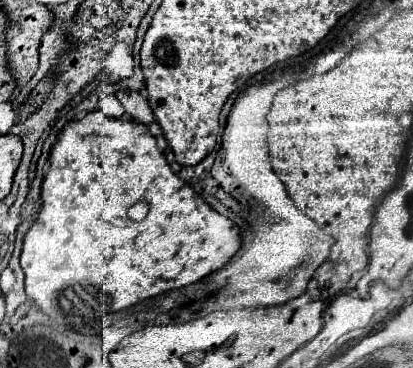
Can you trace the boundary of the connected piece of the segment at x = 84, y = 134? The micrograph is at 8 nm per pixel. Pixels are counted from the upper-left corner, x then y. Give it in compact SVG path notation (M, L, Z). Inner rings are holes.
M91 111L87 113L81 121L73 121L69 123L63 133L61 139L53 145L51 149L51 167L43 179L43 187L41 187L41 211L37 221L31 225L31 229L27 231L25 239L23 239L23 251L21 251L21 267L25 273L25 293L29 299L35 301L35 305L53 321L53 323L61 323L65 329L77 331L77 333L87 333L87 325L93 321L91 317L99 319L103 313L115 313L115 311L123 311L127 307L133 307L145 299L151 299L155 295L161 295L165 291L173 291L191 283L201 281L205 275L221 269L241 247L239 241L239 229L235 227L235 223L223 215L219 215L217 211L213 211L185 181L181 181L169 167L167 159L163 157L163 153L157 149L157 141L155 137L149 133L149 127L135 123L135 121L125 121L125 119L111 119L107 117L103 111ZM135 203L147 203L149 205L149 213L143 221L131 221L127 217L127 211L131 205Z

